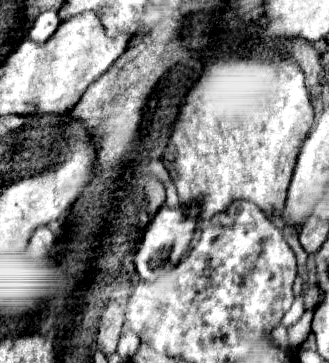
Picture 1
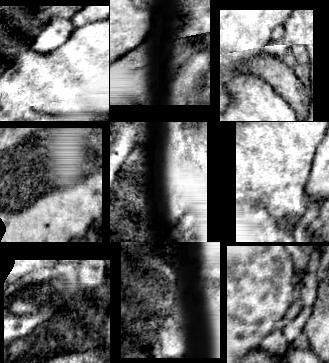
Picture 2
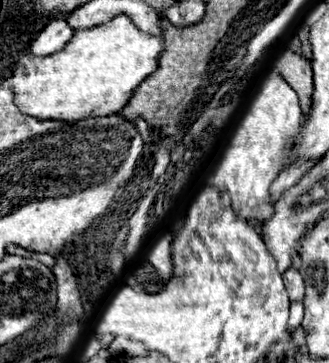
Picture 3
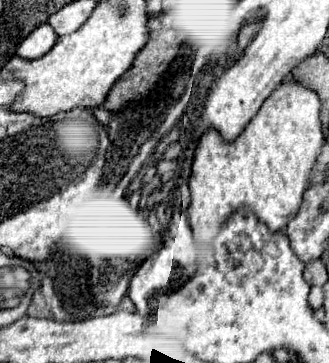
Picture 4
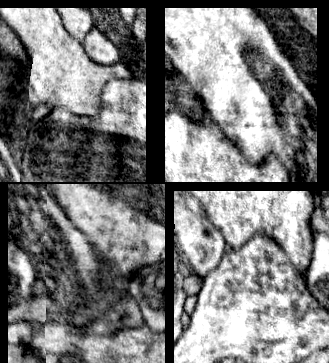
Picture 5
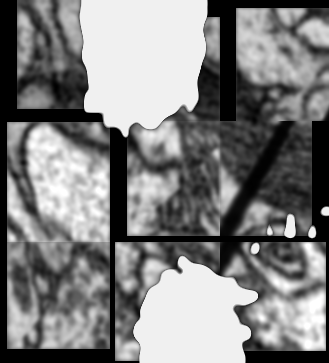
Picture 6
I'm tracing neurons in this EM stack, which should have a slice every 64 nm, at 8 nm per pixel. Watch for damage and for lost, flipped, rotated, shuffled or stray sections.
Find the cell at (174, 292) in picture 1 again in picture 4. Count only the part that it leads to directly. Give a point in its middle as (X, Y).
(250, 296)

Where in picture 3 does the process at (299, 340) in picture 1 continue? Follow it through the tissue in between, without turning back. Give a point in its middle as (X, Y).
(296, 315)

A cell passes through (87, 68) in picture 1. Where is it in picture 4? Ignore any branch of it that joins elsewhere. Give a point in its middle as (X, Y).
(76, 73)

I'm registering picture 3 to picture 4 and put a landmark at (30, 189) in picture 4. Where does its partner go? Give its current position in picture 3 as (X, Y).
(49, 188)

